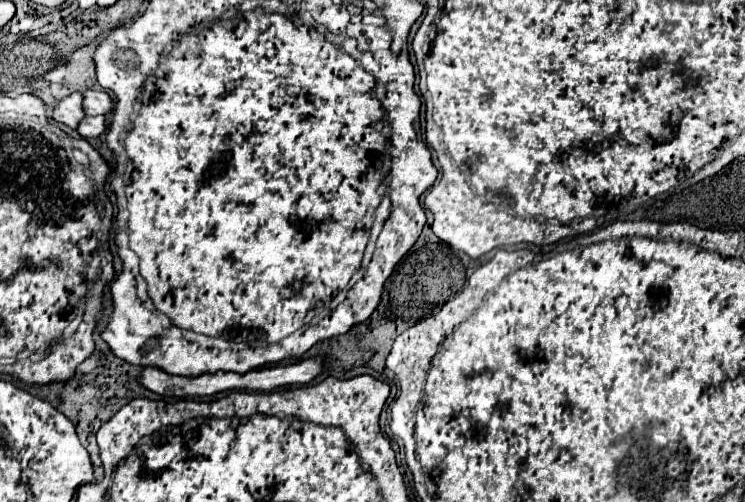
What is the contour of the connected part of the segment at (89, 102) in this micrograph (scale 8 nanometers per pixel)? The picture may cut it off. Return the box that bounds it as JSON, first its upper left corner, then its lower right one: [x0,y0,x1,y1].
[84,90,114,116]

